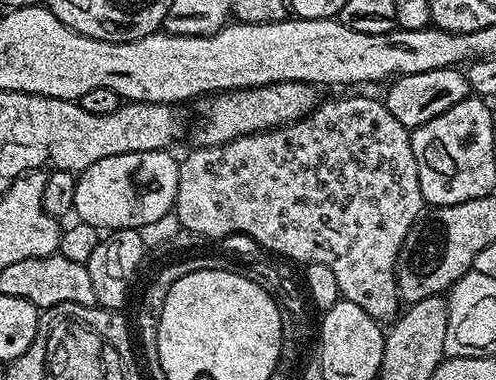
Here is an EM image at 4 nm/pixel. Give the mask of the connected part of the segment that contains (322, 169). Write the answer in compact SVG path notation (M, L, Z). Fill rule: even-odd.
M331 98L320 101L319 105L288 126L278 126L276 130L263 130L260 134L246 134L226 142L220 146L196 145L195 150L188 152L179 162L177 176L177 196L173 212L179 218L179 225L195 233L202 234L207 240L212 238L227 238L236 230L239 234L248 234L255 242L260 242L267 250L275 254L284 254L298 264L325 264L330 268L333 276L337 276L337 288L346 301L357 304L357 308L365 308L369 316L376 320L391 320L400 313L401 299L399 289L395 283L395 265L399 260L399 253L403 247L405 236L411 231L411 226L418 222L425 210L425 203L421 196L421 180L417 180L417 160L413 156L411 147L411 130L395 119L393 112L389 112L386 101L375 98Z

